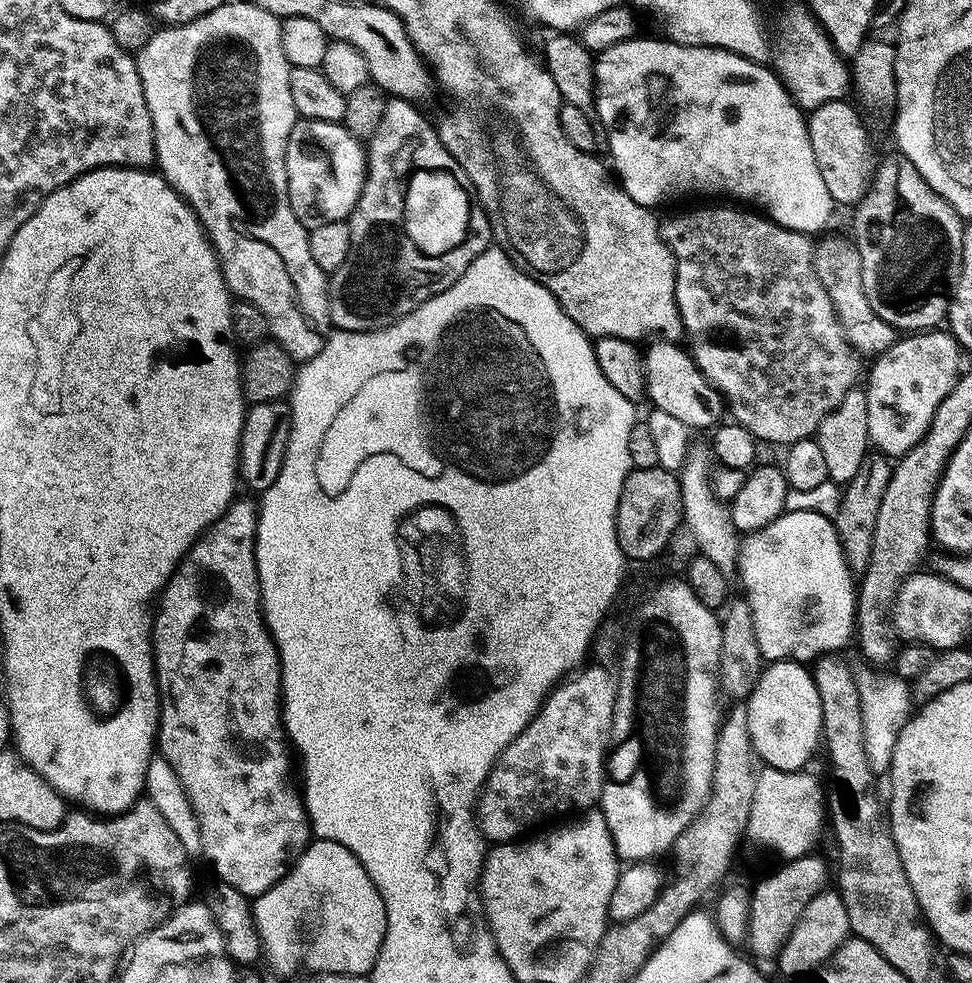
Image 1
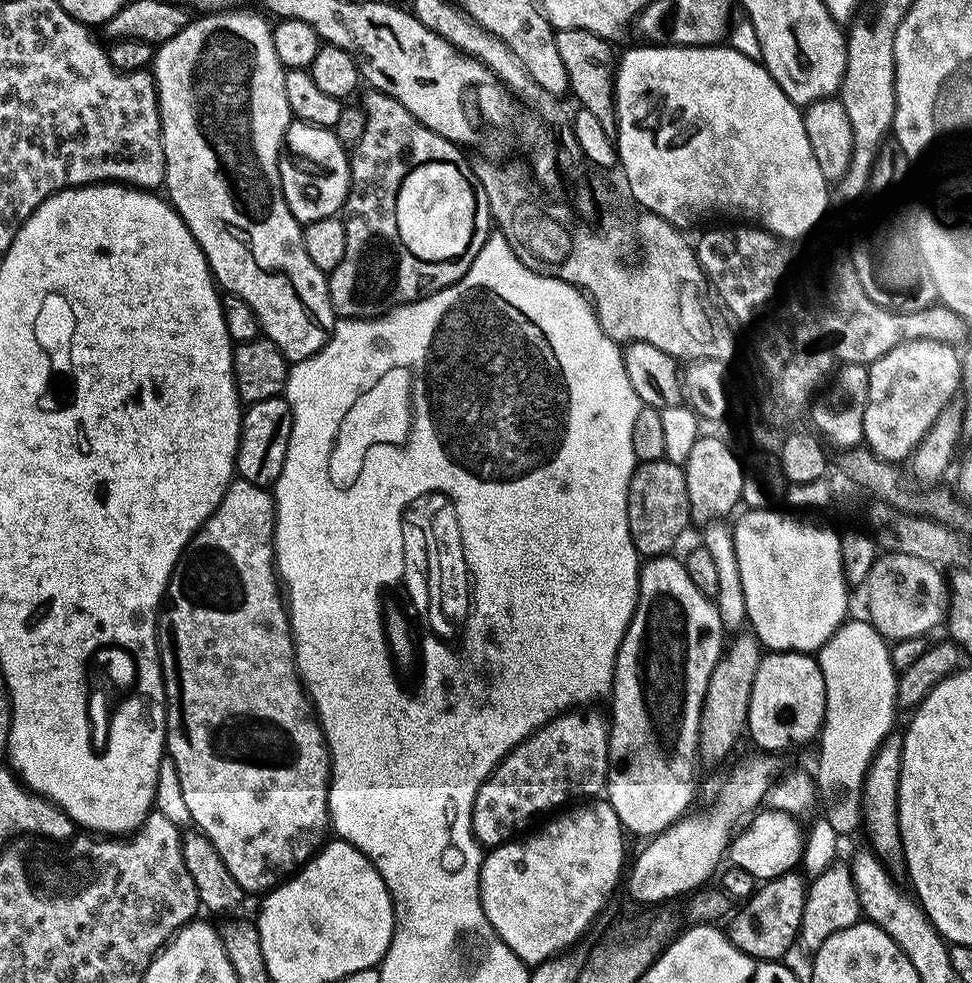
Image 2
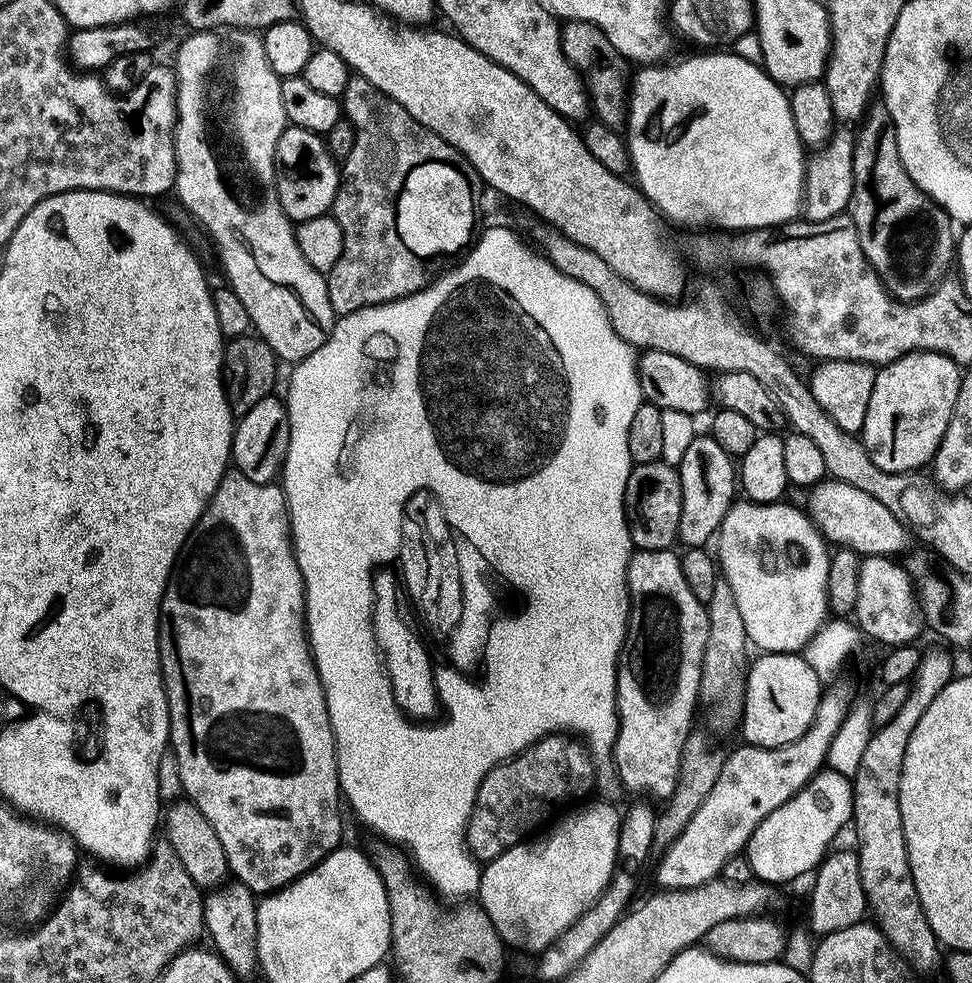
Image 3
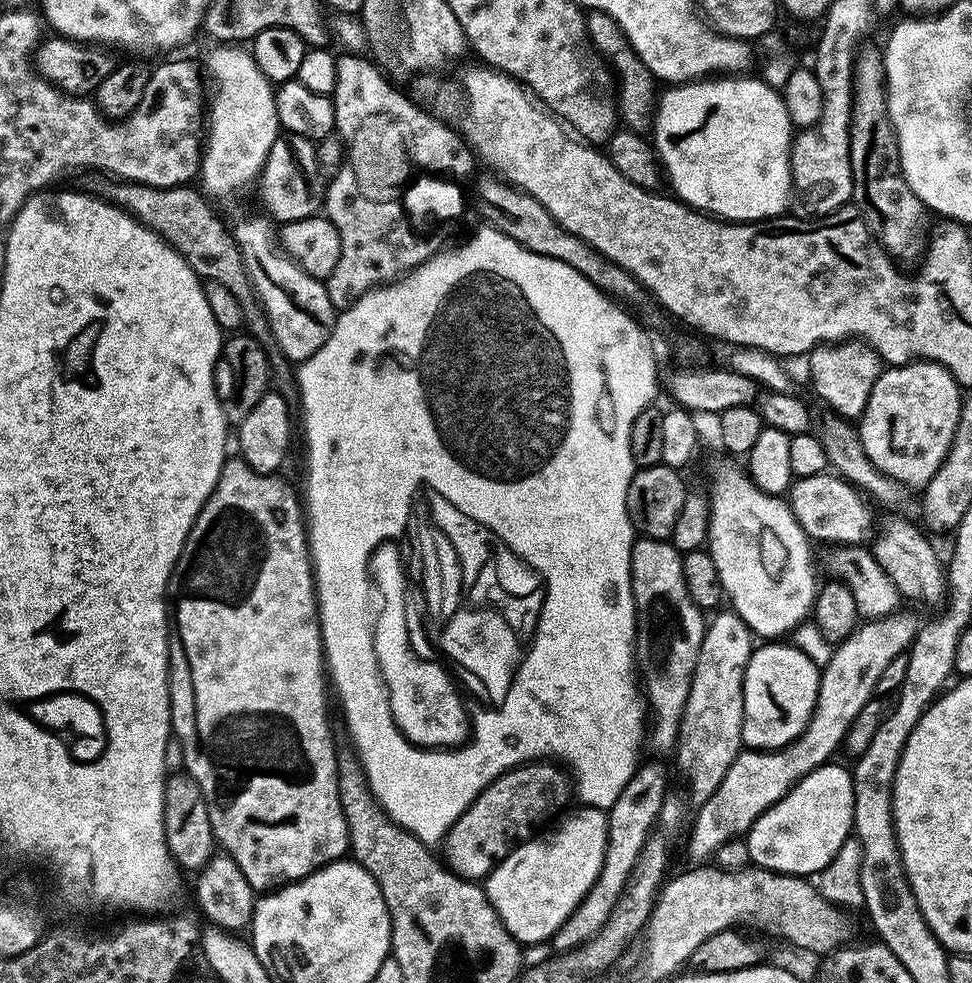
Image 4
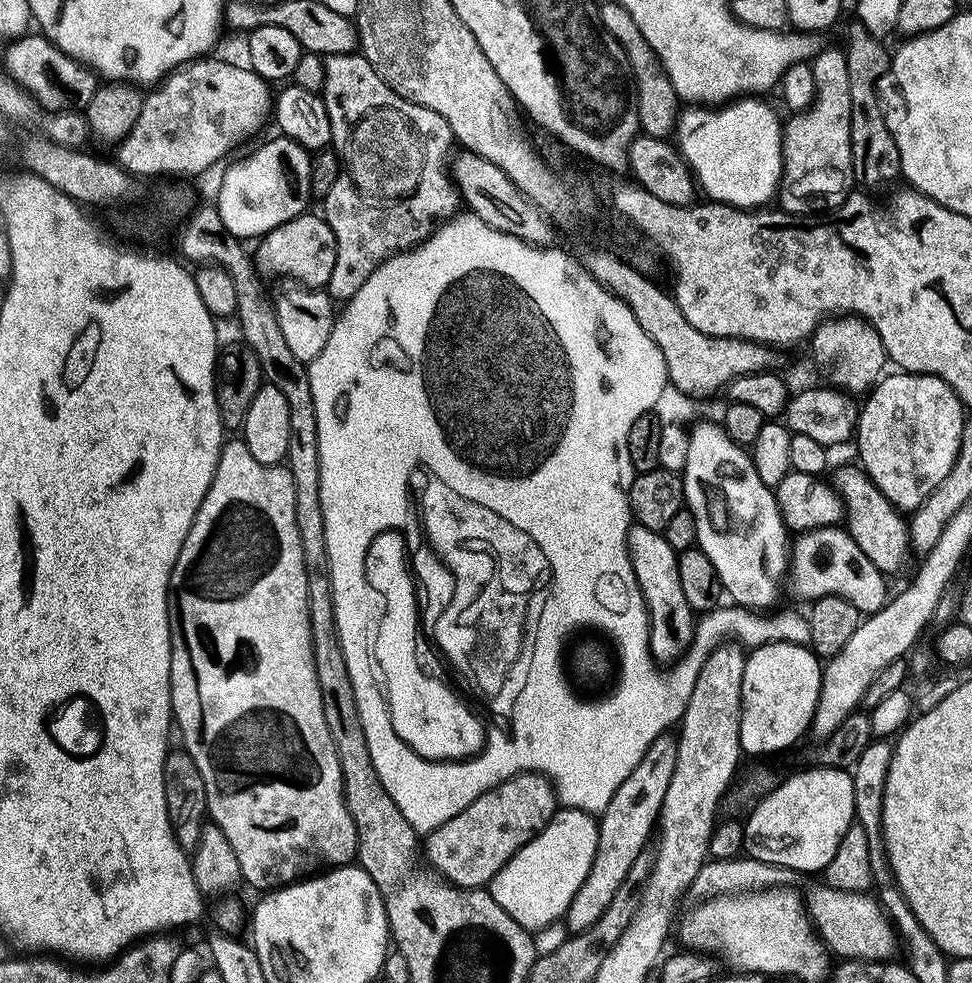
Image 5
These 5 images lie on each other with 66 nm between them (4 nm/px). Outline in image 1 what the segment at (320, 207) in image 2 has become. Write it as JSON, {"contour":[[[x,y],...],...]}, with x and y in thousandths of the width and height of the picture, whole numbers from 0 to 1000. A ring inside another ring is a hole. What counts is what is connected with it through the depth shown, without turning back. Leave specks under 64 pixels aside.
{"contour":[[[306,121],[298,132],[294,153],[296,204],[314,232],[320,234],[335,226],[357,224],[374,188],[377,155],[371,143],[361,138],[353,125]]]}

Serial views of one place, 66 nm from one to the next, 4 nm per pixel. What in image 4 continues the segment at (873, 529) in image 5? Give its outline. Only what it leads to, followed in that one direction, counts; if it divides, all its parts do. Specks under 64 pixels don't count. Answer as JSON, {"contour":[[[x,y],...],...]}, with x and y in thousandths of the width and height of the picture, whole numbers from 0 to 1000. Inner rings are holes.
{"contour":[[[920,527],[898,548],[895,561],[913,586],[921,594],[929,609],[955,608],[966,615],[974,605],[974,585],[969,570],[966,570],[958,551],[934,529]]]}

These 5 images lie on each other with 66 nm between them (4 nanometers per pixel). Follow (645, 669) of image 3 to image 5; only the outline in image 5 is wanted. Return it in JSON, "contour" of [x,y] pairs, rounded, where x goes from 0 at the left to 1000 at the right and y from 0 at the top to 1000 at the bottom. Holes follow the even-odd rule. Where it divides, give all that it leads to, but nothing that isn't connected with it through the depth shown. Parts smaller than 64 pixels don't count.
{"contour":[[[651,532],[646,538],[646,567],[667,622],[667,662],[672,672],[690,677],[707,663],[714,646],[714,624],[698,589],[698,563],[685,551],[682,541]]]}

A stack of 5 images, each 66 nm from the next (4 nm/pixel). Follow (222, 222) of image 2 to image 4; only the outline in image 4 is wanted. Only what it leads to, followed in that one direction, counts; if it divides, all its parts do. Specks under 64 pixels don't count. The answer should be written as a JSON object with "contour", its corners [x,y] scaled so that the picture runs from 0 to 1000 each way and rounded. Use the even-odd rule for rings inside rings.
{"contour":[[[243,43],[222,47],[208,69],[213,80],[218,80],[218,99],[212,102],[212,141],[208,146],[204,187],[214,201],[243,199],[266,184],[278,149],[289,137],[282,86],[265,71],[258,52]],[[275,219],[259,220],[256,224],[247,224],[241,228],[241,241],[249,258],[249,267],[255,276],[259,294],[263,296],[263,304],[272,314],[272,321],[276,325],[276,337],[279,345],[284,345],[283,353],[291,359],[298,368],[312,368],[321,363],[324,358],[331,356],[335,344],[340,344],[342,334],[346,331],[348,315],[340,307],[334,286],[325,285],[311,271],[305,268],[291,252],[286,243],[286,232]]]}

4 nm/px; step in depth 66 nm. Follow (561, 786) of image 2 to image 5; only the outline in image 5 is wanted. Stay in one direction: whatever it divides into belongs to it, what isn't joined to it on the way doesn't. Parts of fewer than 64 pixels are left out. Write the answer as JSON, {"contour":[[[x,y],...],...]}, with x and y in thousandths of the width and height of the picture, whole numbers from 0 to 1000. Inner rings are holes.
{"contour":[[[535,785],[517,793],[512,801],[505,802],[500,808],[488,812],[488,816],[484,816],[479,824],[467,828],[463,836],[455,836],[455,840],[439,847],[434,867],[439,878],[462,899],[468,899],[471,903],[496,903],[505,900],[512,885],[516,885],[516,881],[521,881],[521,877],[525,877],[525,873],[529,873],[529,869],[533,869],[537,861],[545,858],[568,835],[568,829],[573,824],[572,803],[568,801],[567,793],[563,793],[557,785]]]}

